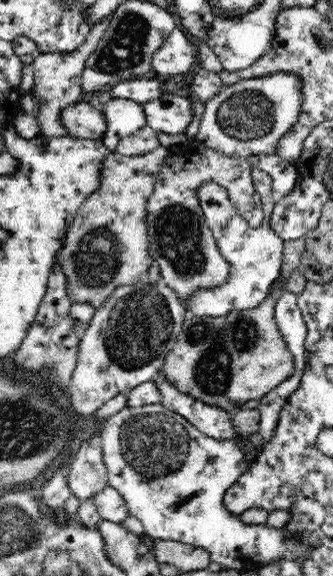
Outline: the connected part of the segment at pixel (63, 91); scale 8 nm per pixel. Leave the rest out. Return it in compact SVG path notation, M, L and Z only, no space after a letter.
M111 16L95 24L89 31L86 41L80 46L79 50L67 53L41 53L40 56L32 63L34 70L34 85L30 94L38 102L40 107L36 110L36 117L40 123L41 135L46 137L57 137L60 135L69 135L66 128L60 123L59 113L66 106L79 102L81 98L81 80L85 63L89 56L95 52L98 42L101 40Z

